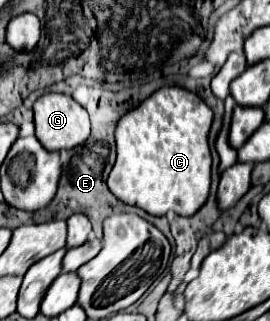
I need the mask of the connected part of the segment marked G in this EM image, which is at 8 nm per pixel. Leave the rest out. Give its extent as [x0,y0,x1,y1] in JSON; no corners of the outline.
[35,93,89,151]

